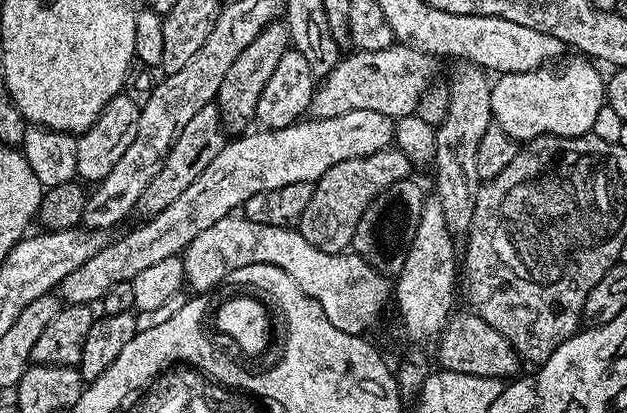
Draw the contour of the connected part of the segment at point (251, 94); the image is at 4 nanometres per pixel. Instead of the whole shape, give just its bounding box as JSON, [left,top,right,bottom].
[216,21,291,136]

